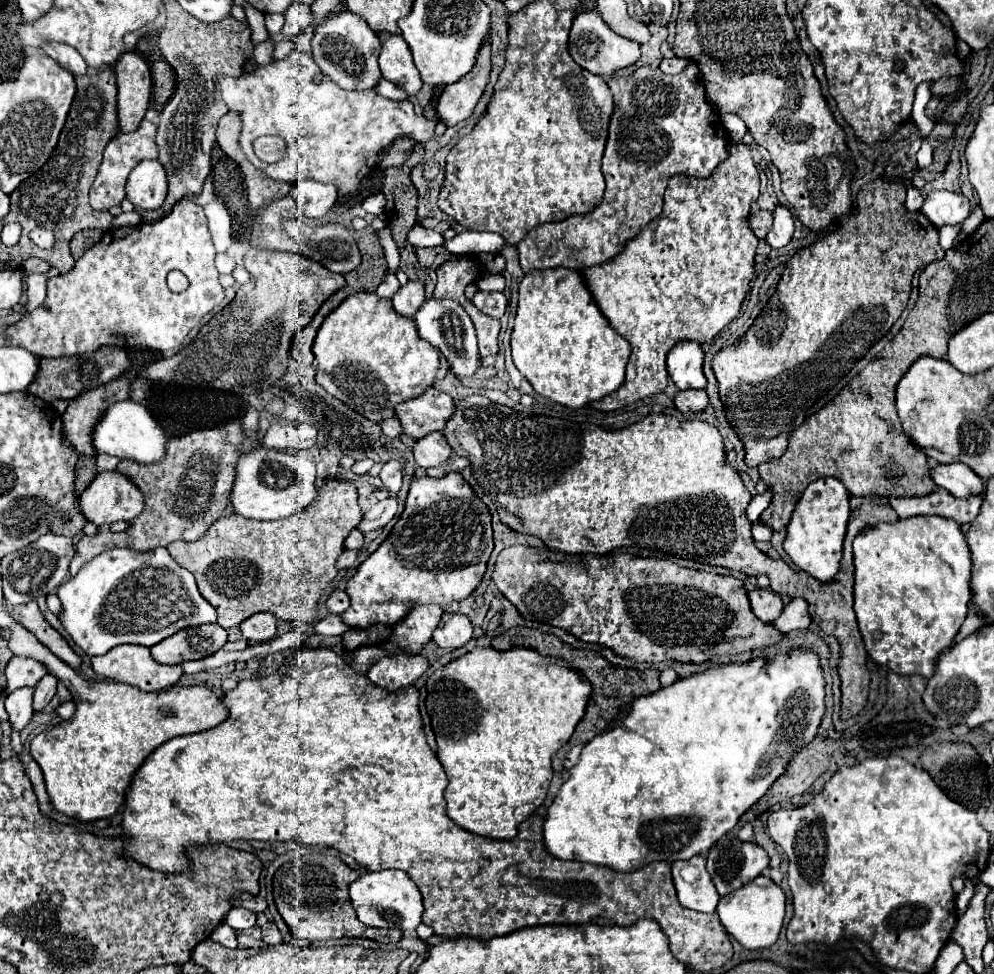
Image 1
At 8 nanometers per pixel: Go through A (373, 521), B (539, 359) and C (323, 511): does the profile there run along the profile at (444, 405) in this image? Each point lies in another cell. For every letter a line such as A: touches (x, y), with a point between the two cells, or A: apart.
A: apart
B: apart
C: apart

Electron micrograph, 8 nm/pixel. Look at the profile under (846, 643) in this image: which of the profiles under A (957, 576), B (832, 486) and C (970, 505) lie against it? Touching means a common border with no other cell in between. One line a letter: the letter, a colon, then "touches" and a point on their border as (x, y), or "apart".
A: touches (853, 581)
B: touches (833, 576)
C: touches (893, 509)

